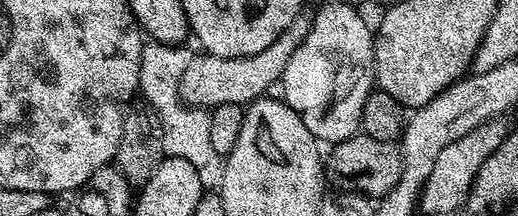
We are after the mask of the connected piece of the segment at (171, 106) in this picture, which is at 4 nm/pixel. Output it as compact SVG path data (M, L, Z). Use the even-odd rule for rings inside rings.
M143 43L140 60L140 78L138 89L143 101L160 118L163 130L165 157L184 158L199 168L204 168L208 158L213 156L209 135L211 134L211 120L209 113L202 108L189 108L181 101L179 82L194 60L195 51L188 46L168 44Z

